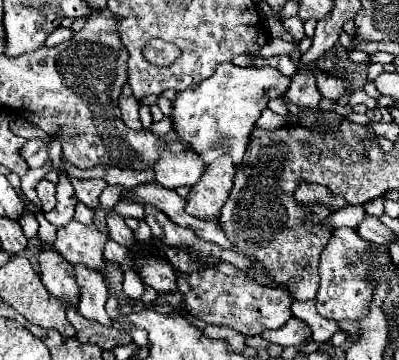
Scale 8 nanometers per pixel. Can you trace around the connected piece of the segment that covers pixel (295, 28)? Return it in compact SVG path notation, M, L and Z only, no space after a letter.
M293 16L293 18L283 20L283 26L285 26L285 30L291 34L293 42L299 42L299 40L305 36L305 32L303 32L303 22L301 22L301 20L297 20L295 16Z

